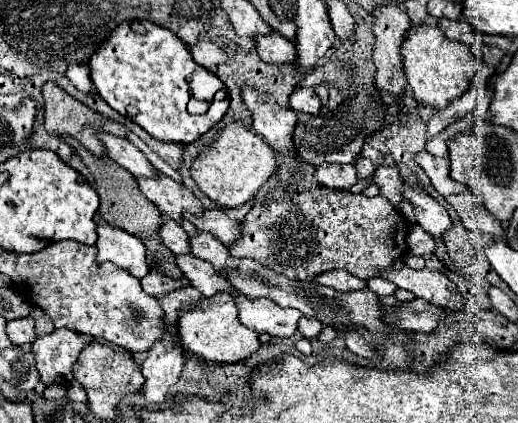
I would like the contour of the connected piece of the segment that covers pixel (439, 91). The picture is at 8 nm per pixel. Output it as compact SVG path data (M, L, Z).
M433 25L413 27L407 33L401 53L405 59L403 63L405 63L407 83L413 89L417 103L431 109L443 109L451 101L459 99L469 89L469 83L479 67L479 59L471 53L469 45L447 39L443 31Z

